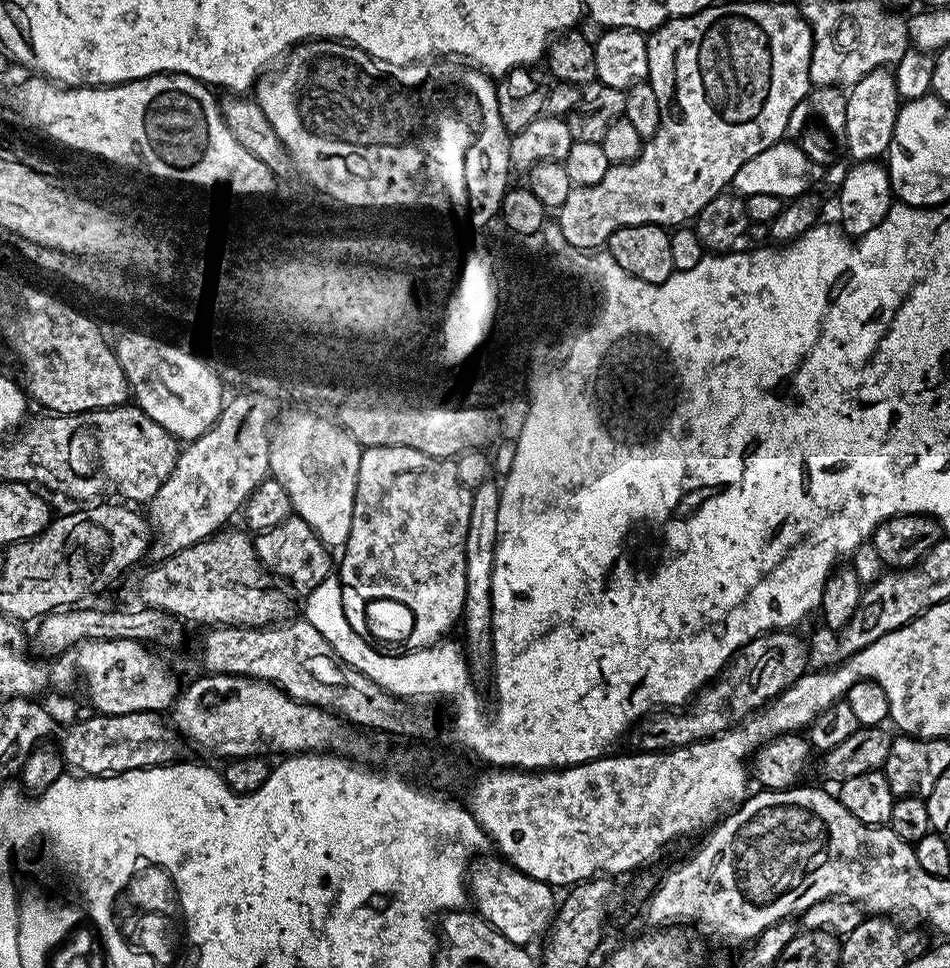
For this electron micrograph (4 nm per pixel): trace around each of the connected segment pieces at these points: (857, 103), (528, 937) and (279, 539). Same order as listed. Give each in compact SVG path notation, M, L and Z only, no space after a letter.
M878 68L846 92L846 126L842 141L848 147L847 155L853 161L879 161L894 138L894 122L900 113L901 99L897 90L895 73L889 68Z
M488 855L475 857L469 865L469 895L471 901L476 902L475 911L483 914L484 921L510 942L532 946L544 931L545 935L553 927L558 911L557 893L551 885L530 878L505 859Z
M293 514L283 524L259 533L254 543L256 557L259 558L260 563L273 577L281 576L285 580L283 583L293 593L294 591L301 594L312 592L314 586L318 586L318 582L325 580L333 571L334 560L328 557L331 556L330 549L321 542L316 531L301 516Z

